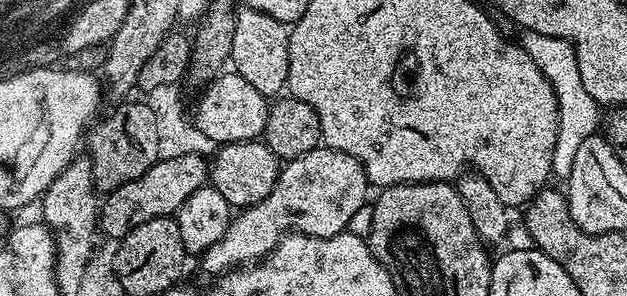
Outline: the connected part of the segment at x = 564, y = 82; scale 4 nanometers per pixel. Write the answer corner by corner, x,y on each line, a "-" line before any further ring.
525,31
522,36
522,39
519,39
520,46
525,48
531,61
539,65
539,69
555,89
559,109
559,133
553,154
553,175
567,177
571,173
571,165
575,165
575,152
578,151
579,145
583,145
587,137
598,134
603,115
600,115
602,112
591,93
583,89
583,77
579,77
579,61
575,61
575,49
566,39
547,37
534,31

